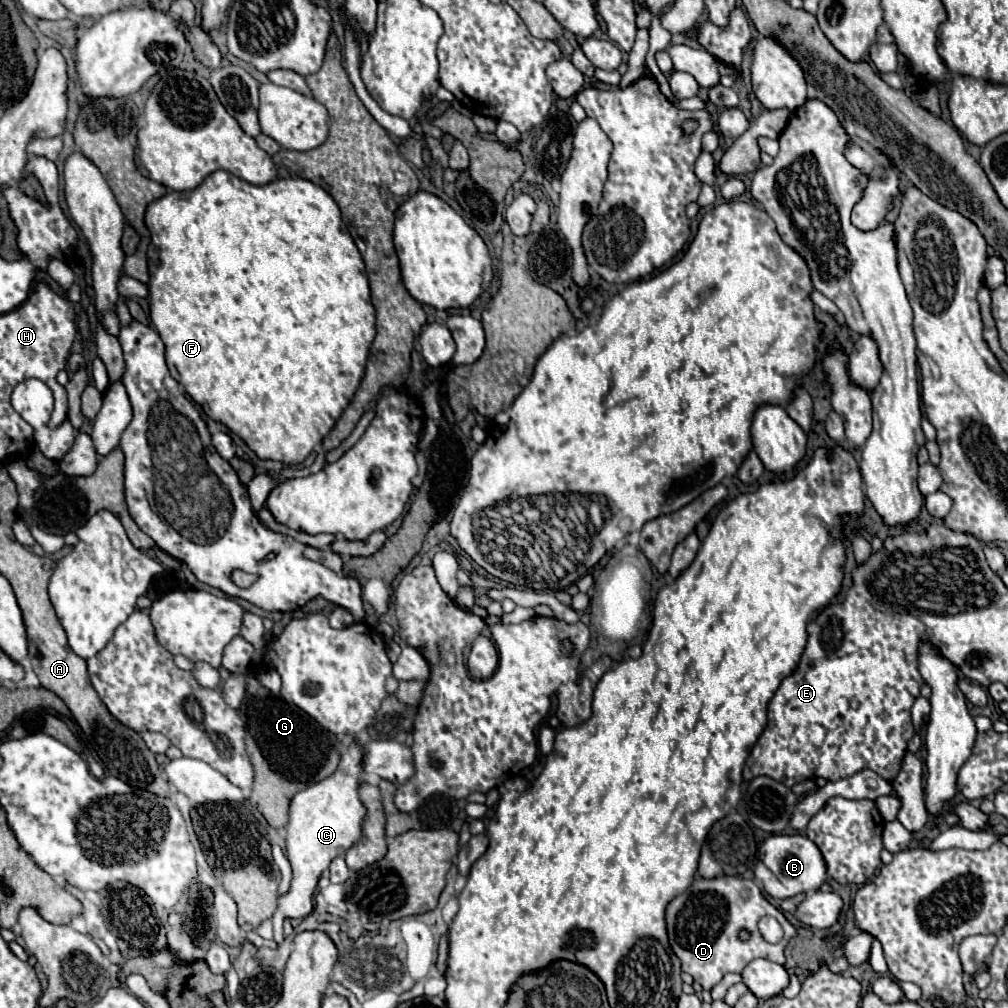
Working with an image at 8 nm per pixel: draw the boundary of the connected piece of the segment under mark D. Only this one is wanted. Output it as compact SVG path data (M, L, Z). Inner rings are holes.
M697 877L685 893L677 895L669 903L667 931L675 955L681 959L683 971L691 973L693 979L701 983L705 991L711 991L725 973L741 973L745 965L757 957L783 965L783 949L789 943L789 939L797 935L797 929L785 919L785 915L763 897L757 883L739 877ZM763 915L773 915L783 925L785 937L777 945L767 943L757 929L757 921ZM741 929L749 931L751 939L739 939Z

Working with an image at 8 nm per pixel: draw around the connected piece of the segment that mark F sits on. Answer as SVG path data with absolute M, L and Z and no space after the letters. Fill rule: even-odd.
M215 171L191 193L167 193L153 201L147 207L145 223L151 231L149 255L153 253L149 257L149 269L153 267L149 279L149 317L165 343L171 375L185 387L193 401L201 405L207 417L223 423L231 433L239 435L259 459L273 459L285 465L303 463L311 455L313 447L335 427L343 409L353 399L365 373L369 347L375 337L375 309L371 303L365 265L353 237L341 221L341 211L335 199L307 179L275 179L267 185L251 185L229 171Z

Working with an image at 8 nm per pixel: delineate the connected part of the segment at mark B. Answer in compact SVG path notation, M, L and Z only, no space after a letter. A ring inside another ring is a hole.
M771 835L761 845L759 869L755 869L755 879L763 889L775 899L787 899L797 893L819 891L827 881L827 863L819 847L805 835Z

